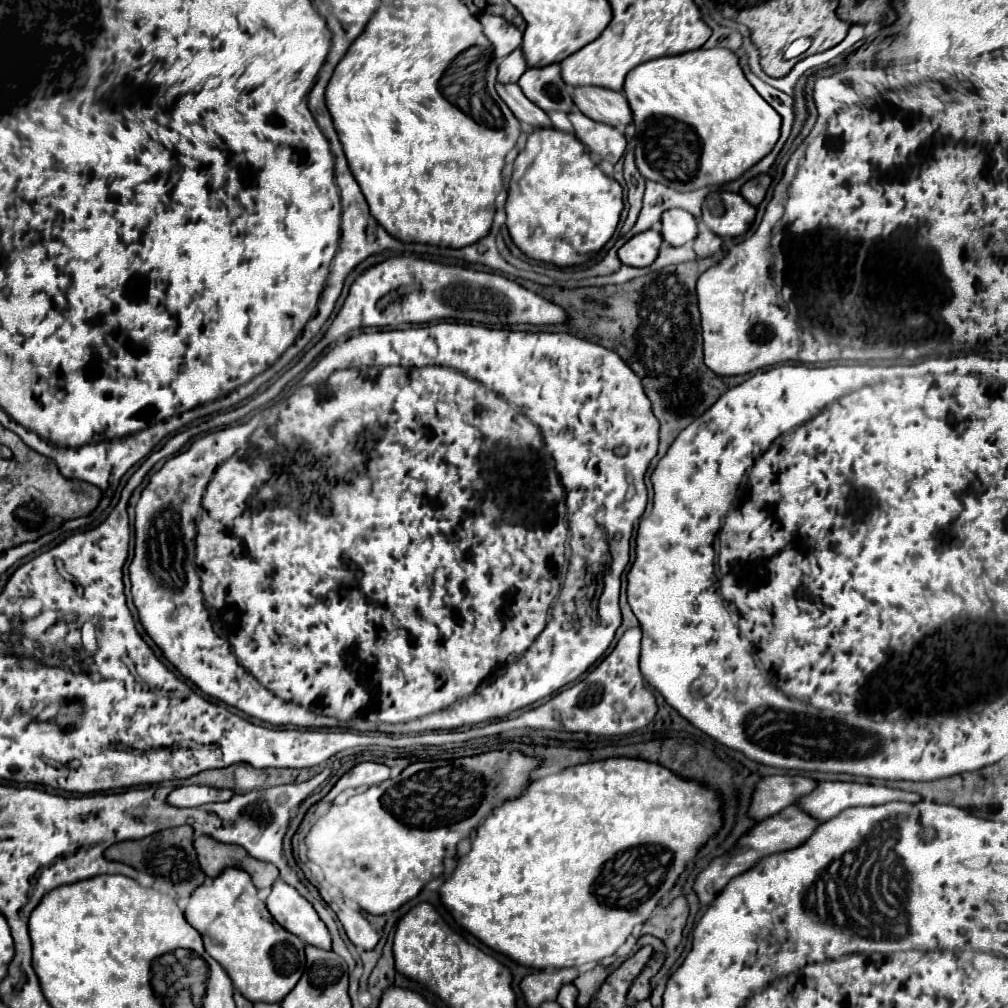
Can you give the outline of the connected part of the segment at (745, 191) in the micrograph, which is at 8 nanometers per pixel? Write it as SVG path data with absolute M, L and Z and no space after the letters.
M760 174L760 176L752 178L752 180L748 180L748 182L742 186L740 194L746 198L746 202L748 202L748 204L758 206L758 204L764 200L764 196L766 196L768 186L770 186L770 176Z

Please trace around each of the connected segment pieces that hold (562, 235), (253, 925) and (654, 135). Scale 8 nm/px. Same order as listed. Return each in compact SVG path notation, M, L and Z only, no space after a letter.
M534 130L528 136L526 148L514 160L506 200L506 226L512 242L532 260L570 268L592 260L614 236L622 212L622 188L614 178L608 178L592 160L586 146L572 134L560 130Z
M224 870L210 886L194 890L186 918L200 932L206 952L220 962L244 998L250 1002L278 1004L292 992L304 972L304 944L270 916L266 904L256 894L258 890L244 870Z
M698 48L696 52L664 56L636 66L628 72L624 94L632 108L636 126L636 166L646 180L666 184L678 192L692 192L706 186L718 186L738 180L764 156L768 156L780 138L782 118L760 94L756 94L738 64L736 54L724 48Z

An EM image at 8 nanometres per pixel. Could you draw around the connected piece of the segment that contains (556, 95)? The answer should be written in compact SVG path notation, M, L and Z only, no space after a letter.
M560 66L528 68L518 86L522 88L524 96L528 96L530 102L540 106L544 112L558 110L570 114L576 110L572 96L566 90L568 86L560 78Z

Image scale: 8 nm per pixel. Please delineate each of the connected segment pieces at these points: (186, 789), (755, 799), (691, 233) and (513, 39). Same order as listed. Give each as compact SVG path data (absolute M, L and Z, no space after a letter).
M182 786L176 788L170 796L168 802L172 802L174 806L180 808L192 808L192 806L200 806L200 804L208 804L210 800L218 800L218 802L228 802L234 796L234 790L216 790L210 786Z
M766 776L754 786L748 816L764 820L780 808L790 806L796 798L808 794L816 786L814 780L804 776Z
M668 210L662 214L662 236L672 246L684 246L698 236L698 222L686 210Z
M480 14L480 24L484 28L486 38L492 42L494 56L498 60L506 58L510 52L520 48L522 44L522 32L516 30L516 26L508 24L502 16L492 16L492 14Z

